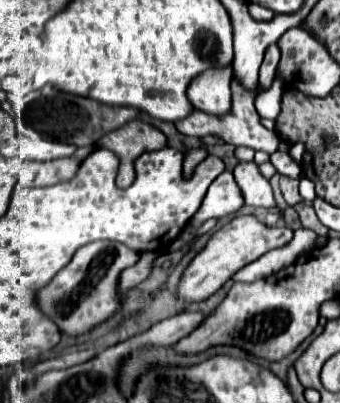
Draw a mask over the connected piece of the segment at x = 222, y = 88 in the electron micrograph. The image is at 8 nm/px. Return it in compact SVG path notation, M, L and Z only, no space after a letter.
M211 67L199 73L187 87L187 97L195 109L211 115L225 115L231 105L233 67Z

